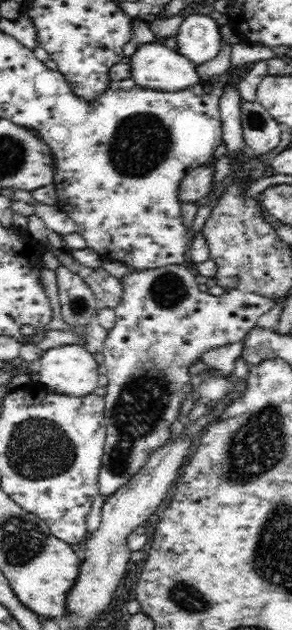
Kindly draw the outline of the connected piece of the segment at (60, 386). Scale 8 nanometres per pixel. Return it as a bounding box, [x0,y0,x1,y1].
[37,344,99,396]

